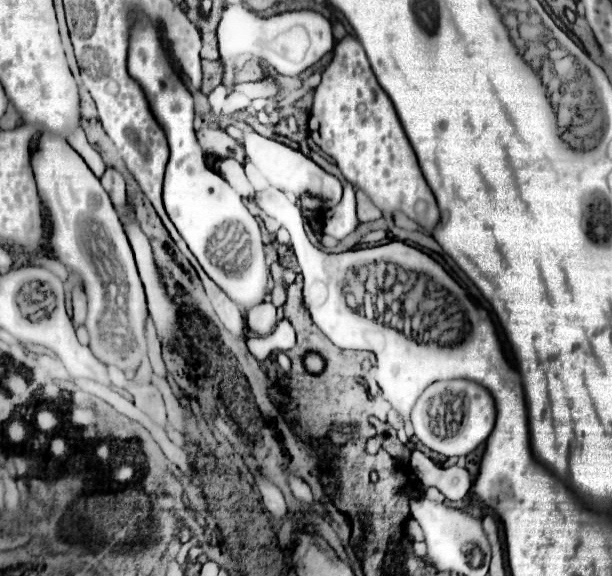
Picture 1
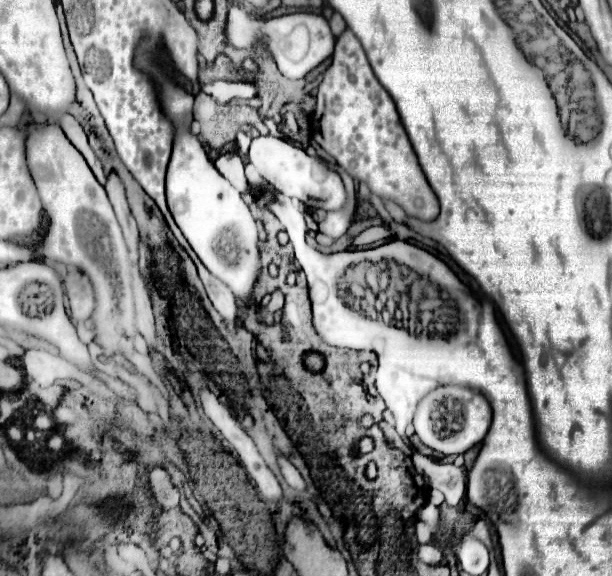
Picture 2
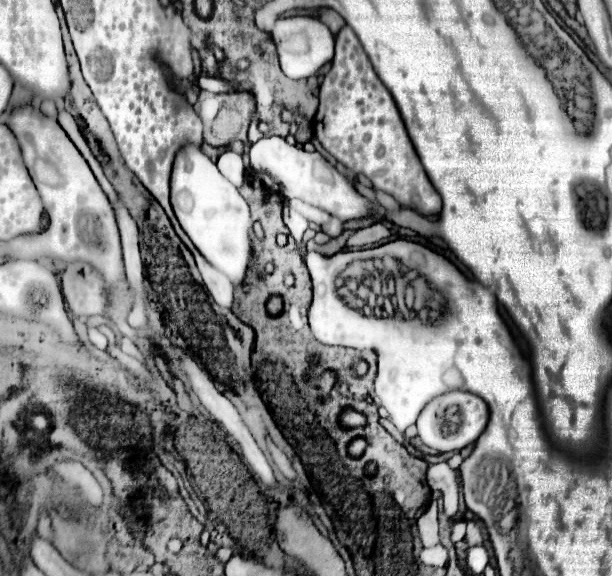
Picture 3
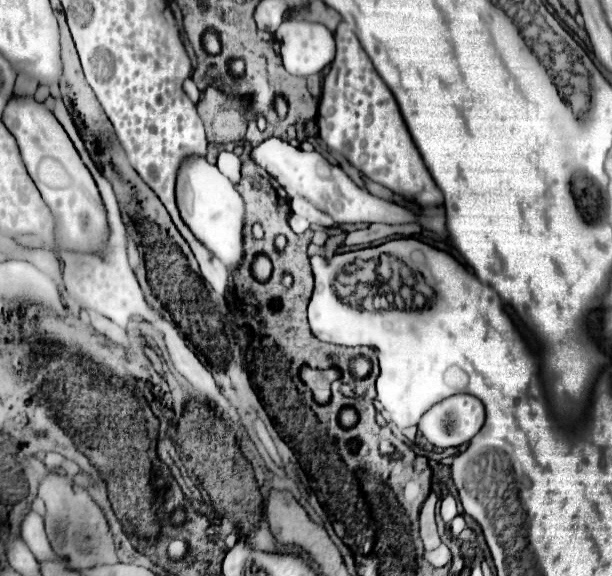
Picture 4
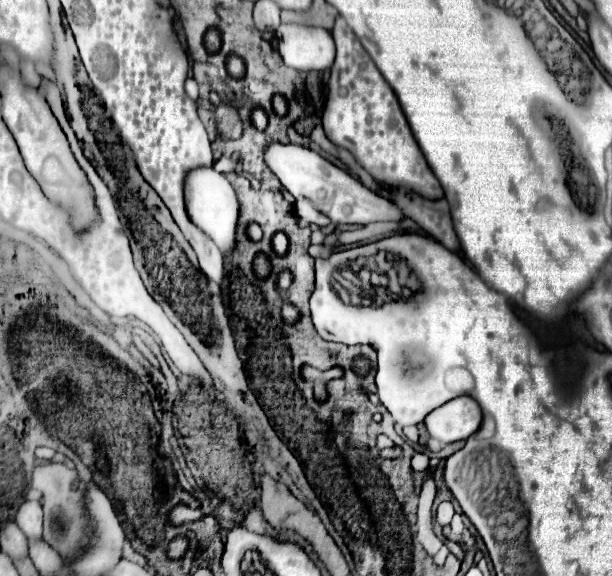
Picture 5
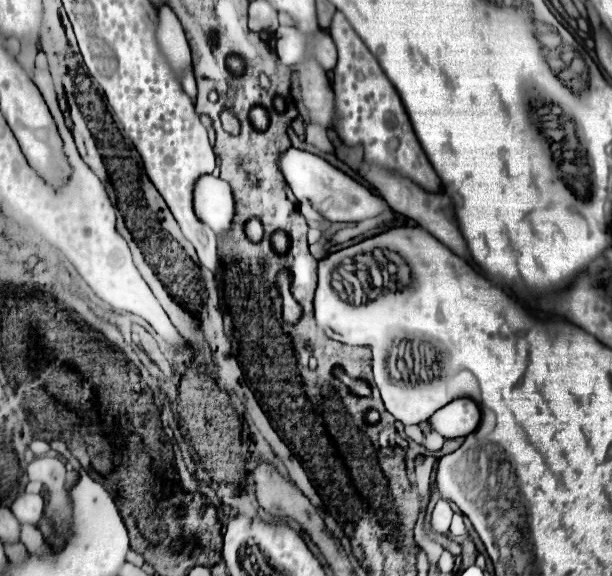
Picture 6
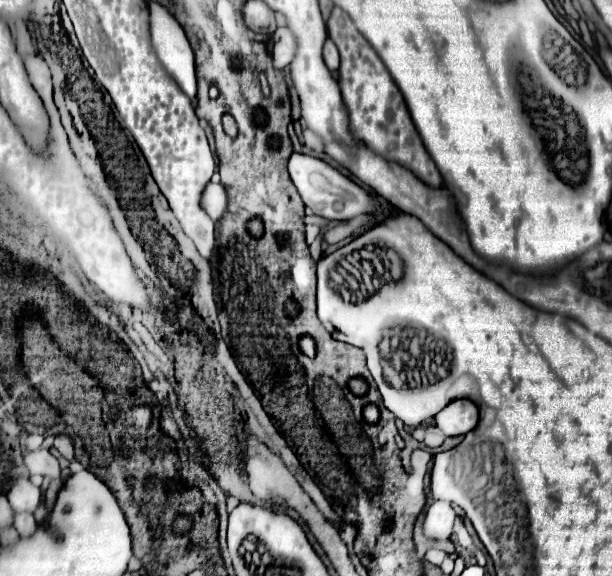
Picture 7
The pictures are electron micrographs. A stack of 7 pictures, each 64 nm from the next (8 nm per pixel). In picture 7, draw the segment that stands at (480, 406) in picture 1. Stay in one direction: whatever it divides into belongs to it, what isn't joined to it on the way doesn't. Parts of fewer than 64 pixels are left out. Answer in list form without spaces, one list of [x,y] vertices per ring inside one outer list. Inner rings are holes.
[[[454,400],[444,410],[440,410],[434,420],[444,436],[468,434],[478,424],[478,408],[470,400]]]

